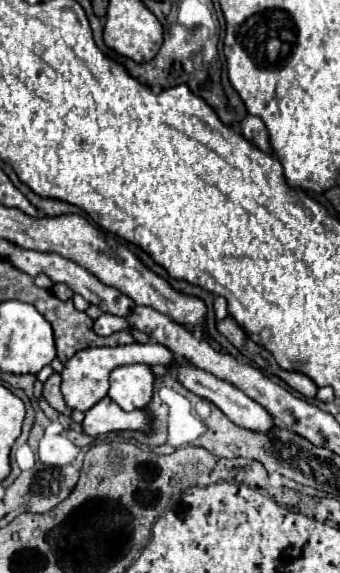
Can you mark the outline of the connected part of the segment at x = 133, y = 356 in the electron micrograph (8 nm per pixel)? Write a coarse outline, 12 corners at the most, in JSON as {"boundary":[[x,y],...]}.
{"boundary":[[162,344],[102,346],[76,352],[62,368],[68,408],[86,412],[124,364],[168,366]]}

